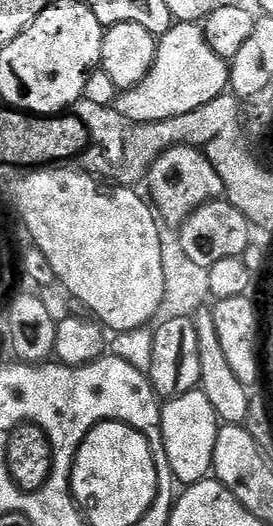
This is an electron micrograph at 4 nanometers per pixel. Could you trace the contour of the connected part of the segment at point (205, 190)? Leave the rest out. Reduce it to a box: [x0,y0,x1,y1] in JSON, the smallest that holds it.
[146,143,224,230]

